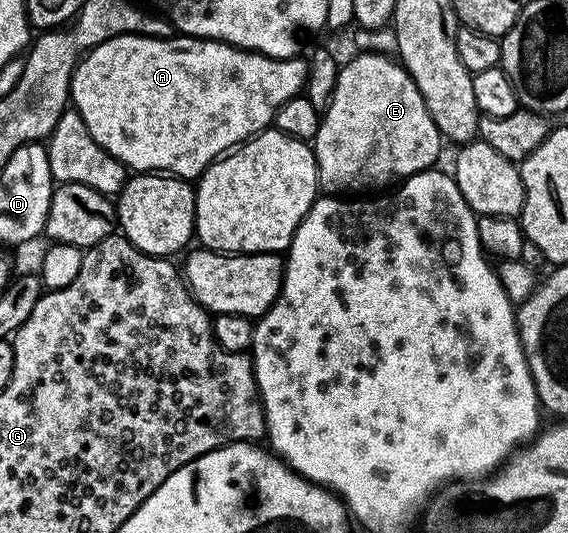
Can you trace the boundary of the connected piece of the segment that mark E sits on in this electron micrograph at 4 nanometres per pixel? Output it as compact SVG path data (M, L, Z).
M358 52L354 54L354 57L347 64L345 61L339 67L338 77L336 78L336 90L332 90L330 104L326 111L321 113L318 129L312 141L316 166L318 167L319 189L326 194L366 194L369 193L366 192L369 188L378 188L374 190L389 189L391 186L406 180L409 176L414 176L417 172L431 171L437 165L434 163L437 162L438 155L442 152L442 144L444 145L444 137L440 134L436 122L432 122L432 114L428 114L428 106L424 106L424 98L420 94L420 90L416 90L416 82L406 73L401 63L397 59L381 52Z

